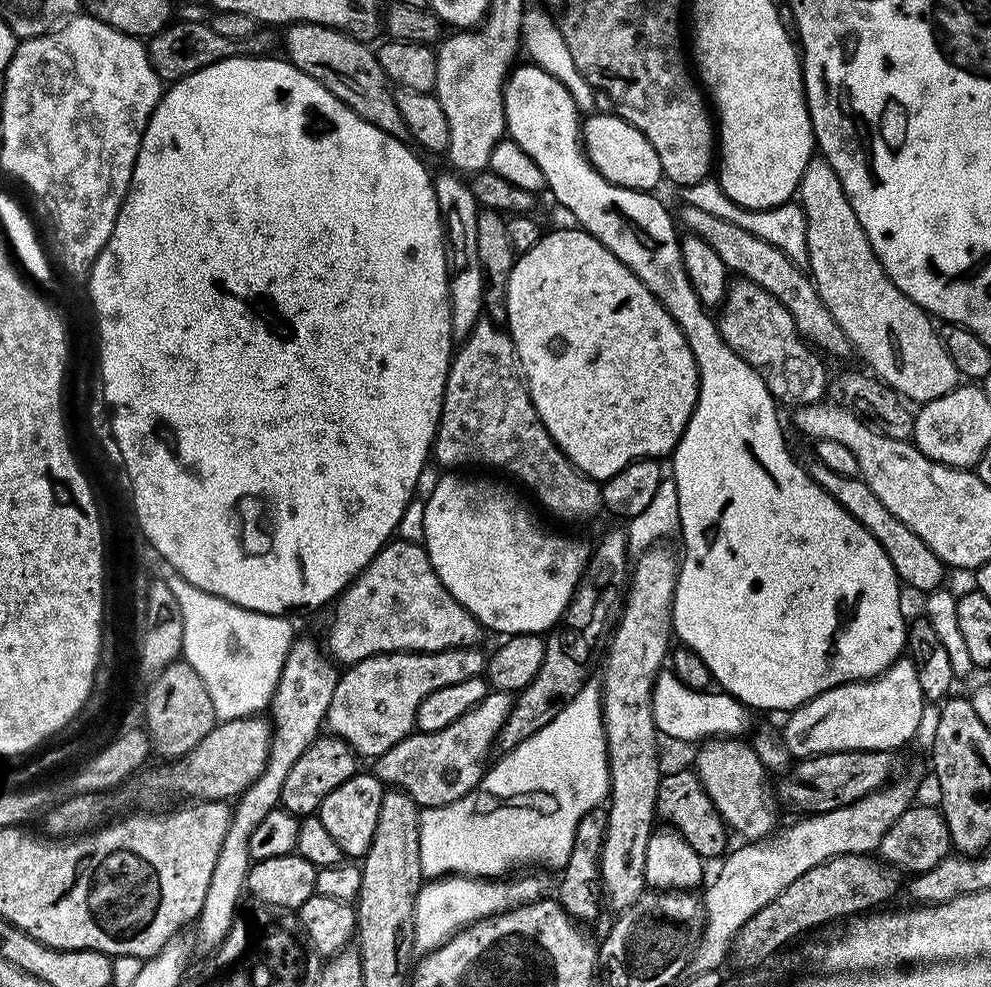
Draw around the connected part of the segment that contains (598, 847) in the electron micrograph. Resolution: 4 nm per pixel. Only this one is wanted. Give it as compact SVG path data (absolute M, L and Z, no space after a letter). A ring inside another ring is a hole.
M603 807L591 808L578 822L574 830L574 846L570 850L570 858L559 873L560 893L558 899L566 910L566 914L577 922L592 924L596 920L597 933L603 934L610 927L609 917L604 917L604 890L600 883L600 855L604 845L604 835L608 825L608 813Z

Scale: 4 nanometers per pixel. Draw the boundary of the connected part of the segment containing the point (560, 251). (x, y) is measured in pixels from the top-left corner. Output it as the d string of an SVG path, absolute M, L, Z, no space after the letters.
M579 227L560 228L557 232L545 231L540 241L530 250L519 253L516 264L510 274L508 283L508 302L510 319L506 331L511 336L516 353L520 359L520 370L524 373L524 383L528 385L528 393L534 402L534 410L538 410L538 418L544 423L544 429L554 438L554 442L570 458L572 465L585 472L597 482L609 480L618 470L622 470L631 460L667 457L675 452L676 444L688 425L688 419L698 398L700 377L696 374L694 354L682 334L682 330L670 318L670 314L650 294L648 287L615 256L609 248L602 246L589 232Z

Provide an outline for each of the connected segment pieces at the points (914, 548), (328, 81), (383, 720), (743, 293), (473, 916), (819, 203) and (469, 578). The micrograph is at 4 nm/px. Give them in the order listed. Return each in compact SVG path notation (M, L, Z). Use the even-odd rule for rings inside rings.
M815 462L809 463L807 469L812 481L822 486L826 494L833 496L862 527L874 534L876 541L886 550L896 575L907 587L909 584L921 594L927 594L937 591L943 585L940 583L944 580L946 565L936 557L934 550L930 550L930 546L926 546L926 542L922 542L922 538L918 538L918 534L914 534L914 530L898 522L898 518L894 518L894 514L890 514L890 510L886 510L886 506L878 502L878 494L874 494L874 490L870 490L864 480L855 476L839 476L834 474L834 470L826 470L826 466Z
M290 24L283 32L283 55L288 63L302 70L302 74L314 78L314 82L326 86L334 98L354 110L354 114L366 118L366 122L378 126L378 130L390 134L396 140L412 140L410 130L396 105L393 85L382 70L375 51L365 41L355 40L342 30L321 24Z
M474 647L448 648L444 652L384 652L345 667L339 673L334 698L330 698L327 731L346 741L357 757L375 758L386 754L390 746L398 746L398 742L412 735L416 728L418 706L422 706L424 699L434 694L434 690L442 690L442 686L454 686L454 682L466 682L466 678L479 676L485 671L486 656L480 651L479 647Z
M743 278L729 283L726 303L718 312L718 323L722 338L747 364L759 370L770 394L781 405L818 404L825 399L830 375L810 357L809 345L796 329L790 310L774 294Z
M453 874L429 879L421 884L414 906L414 938L416 952L427 954L443 946L452 936L463 928L477 924L480 920L489 920L499 912L508 912L541 899L540 880L536 876L512 878L477 878L463 874Z
M823 158L809 159L806 166L806 174L802 174L802 182L800 183L800 190L798 193L798 203L804 209L808 229L806 230L806 242L809 248L809 266L807 271L812 277L812 283L815 284L818 294L822 298L822 302L830 310L830 314L834 318L834 322L838 322L838 326L846 334L849 345L857 352L866 363L867 367L884 383L891 386L895 392L899 392L904 397L905 401L913 402L917 405L924 404L927 400L934 398L942 398L942 394L946 394L950 389L955 388L958 383L958 373L954 362L950 358L950 354L944 348L944 342L941 333L935 332L932 329L933 321L930 319L927 312L923 308L919 308L916 303L910 298L906 298L906 294L902 294L902 290L898 290L898 286L894 286L894 282L884 272L884 268L878 262L878 258L874 254L874 250L870 246L870 242L866 238L866 234L862 230L862 226L858 222L858 218L854 214L854 210L850 206L850 202L846 198L846 194L842 190L842 182L838 182L838 174L834 174L834 170L830 166L830 162Z
M444 474L424 504L422 543L442 586L485 629L503 634L544 634L555 629L580 584L590 555L589 545L547 532L510 489L492 480L467 480L460 475L464 474Z

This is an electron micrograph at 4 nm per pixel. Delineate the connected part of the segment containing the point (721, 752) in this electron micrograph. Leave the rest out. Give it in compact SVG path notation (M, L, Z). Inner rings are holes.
M740 738L706 739L696 749L696 777L719 810L720 817L733 833L736 832L748 842L755 842L768 837L777 831L776 808L778 800L774 795L773 785L768 785L770 773L764 767L751 743Z

